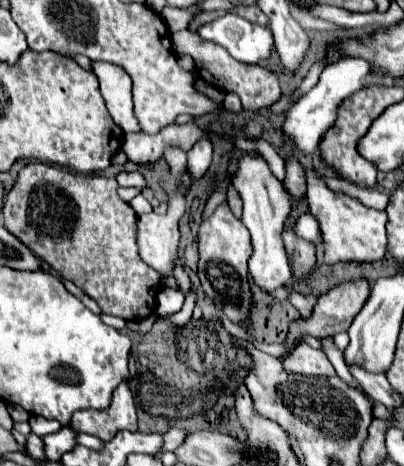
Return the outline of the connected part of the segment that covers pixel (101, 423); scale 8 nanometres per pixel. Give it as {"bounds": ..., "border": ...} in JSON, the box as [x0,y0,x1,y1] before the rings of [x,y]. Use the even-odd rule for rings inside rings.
{"bounds":[72,383,138,441],"border":[[[122,383],[112,397],[112,405],[106,411],[94,411],[84,409],[80,413],[74,413],[72,429],[78,429],[82,433],[90,433],[100,437],[102,441],[110,441],[118,431],[138,431],[136,423],[136,401],[132,397],[132,391],[128,383]]]}

